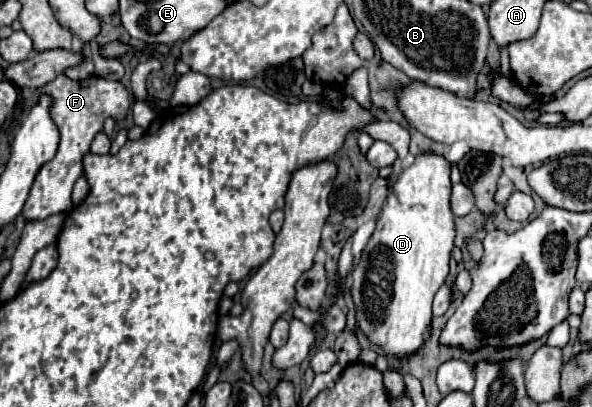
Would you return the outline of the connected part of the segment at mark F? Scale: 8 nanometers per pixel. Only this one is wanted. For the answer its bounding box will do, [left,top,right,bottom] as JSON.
[22,74,130,222]

